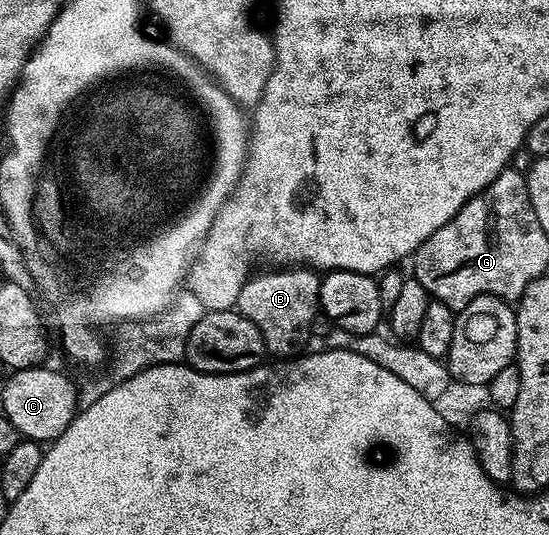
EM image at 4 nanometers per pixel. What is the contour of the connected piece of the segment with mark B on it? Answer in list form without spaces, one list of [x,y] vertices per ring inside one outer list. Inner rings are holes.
[[[273,267],[268,270],[270,273],[254,272],[249,280],[245,282],[245,286],[239,291],[237,296],[236,312],[243,314],[247,319],[251,319],[251,323],[255,323],[255,327],[259,327],[259,335],[263,335],[263,343],[265,344],[266,354],[272,355],[277,359],[292,359],[302,352],[308,346],[309,338],[313,336],[313,320],[319,315],[319,302],[321,299],[321,277],[314,270],[308,267]]]

